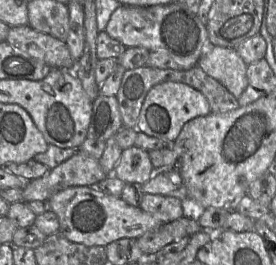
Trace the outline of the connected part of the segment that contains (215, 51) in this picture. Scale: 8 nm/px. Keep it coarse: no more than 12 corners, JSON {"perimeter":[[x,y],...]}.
{"perimeter":[[208,46],[197,66],[238,99],[247,64],[234,48]]}

